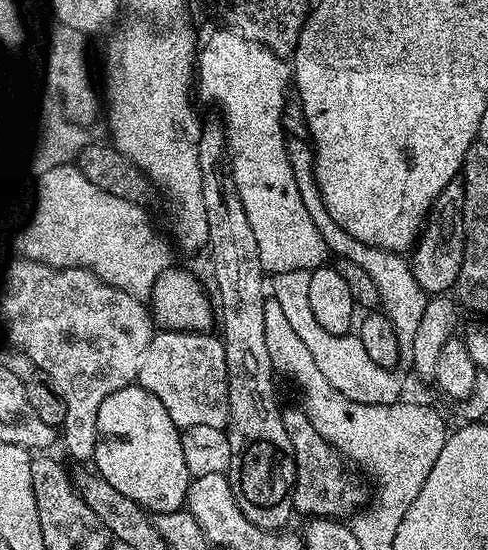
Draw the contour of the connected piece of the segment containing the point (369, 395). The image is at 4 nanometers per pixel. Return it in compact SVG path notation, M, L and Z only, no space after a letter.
M302 270L277 272L270 280L270 296L271 299L278 302L278 306L282 306L282 311L286 313L286 318L289 320L291 328L297 332L298 338L302 338L302 342L306 342L310 355L314 357L314 366L318 366L318 370L322 370L322 374L326 374L326 382L330 382L330 386L334 386L334 390L346 394L346 398L350 398L354 402L359 404L397 403L401 399L401 384L388 380L389 371L377 367L367 354L366 346L362 345L359 335L339 336L330 334L326 330L322 330L322 326L318 326L318 322L314 318L314 310L310 310L308 301L311 277L311 272Z

